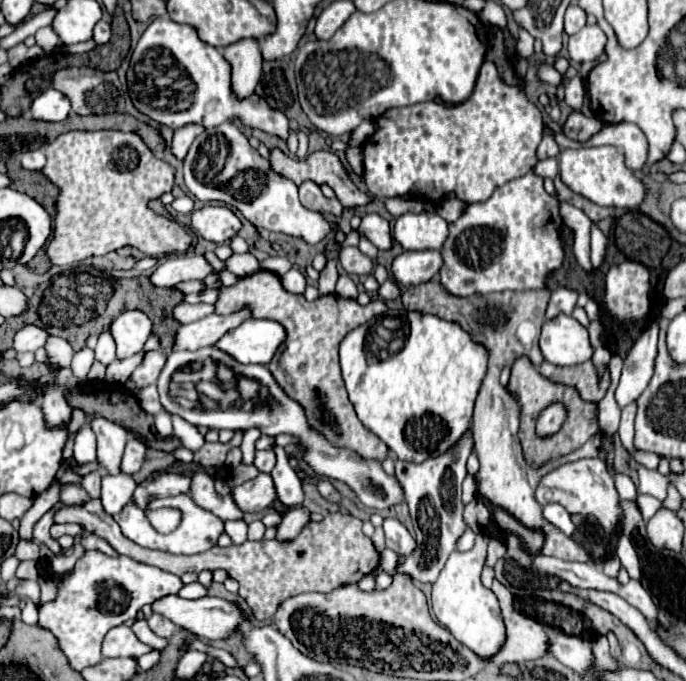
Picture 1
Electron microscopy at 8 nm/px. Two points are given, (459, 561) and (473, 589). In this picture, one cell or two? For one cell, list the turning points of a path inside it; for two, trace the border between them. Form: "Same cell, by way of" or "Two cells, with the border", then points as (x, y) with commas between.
Same cell, by way of (465, 579)

